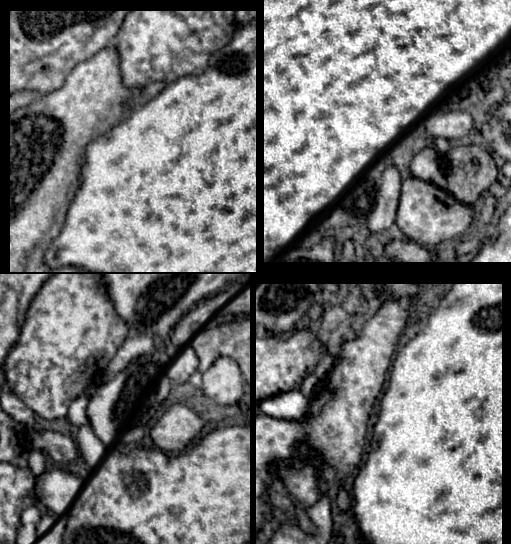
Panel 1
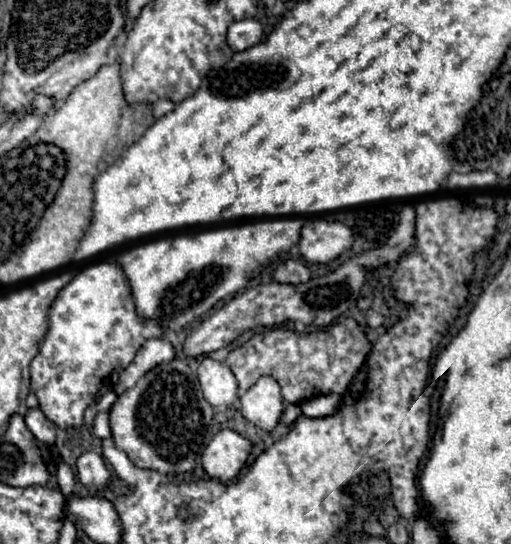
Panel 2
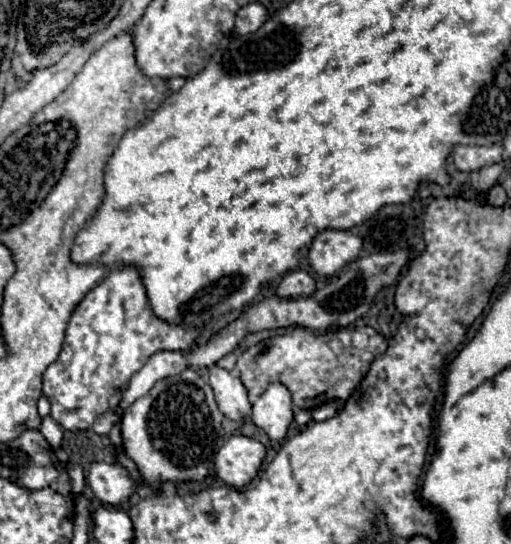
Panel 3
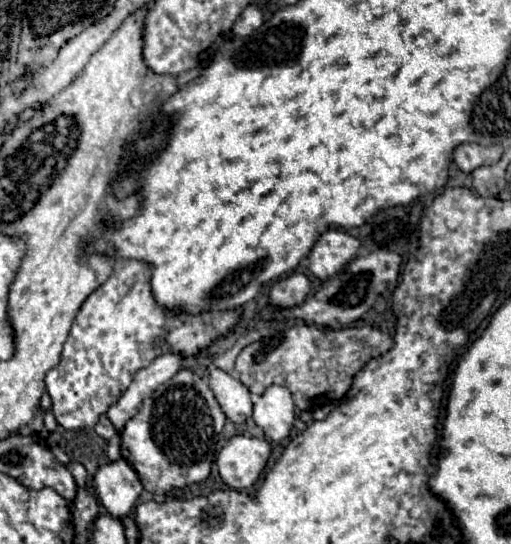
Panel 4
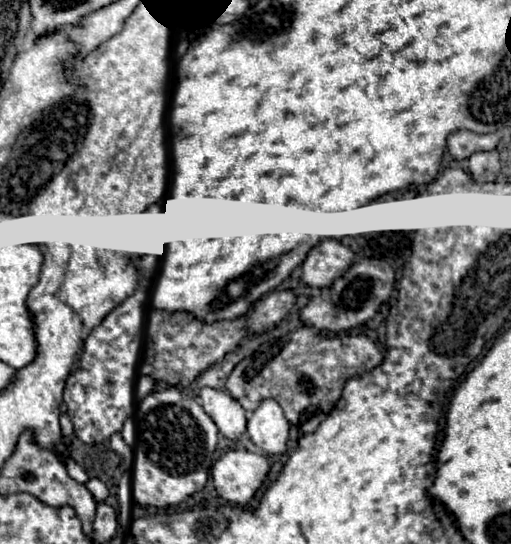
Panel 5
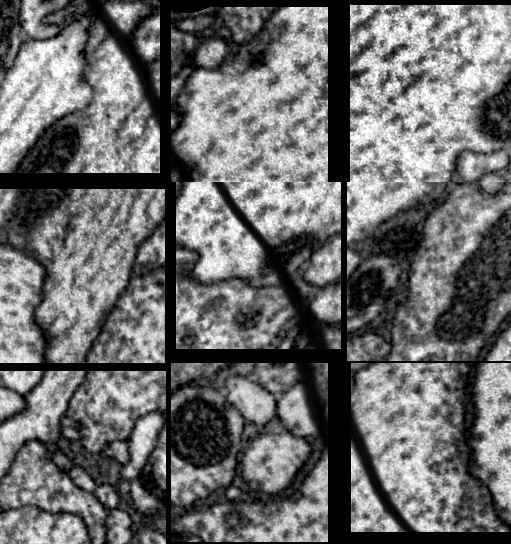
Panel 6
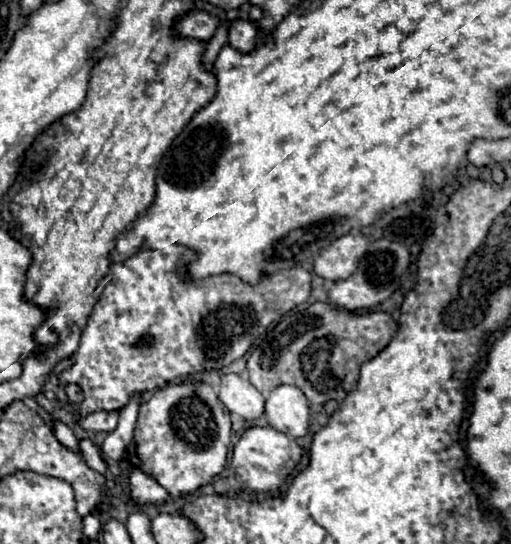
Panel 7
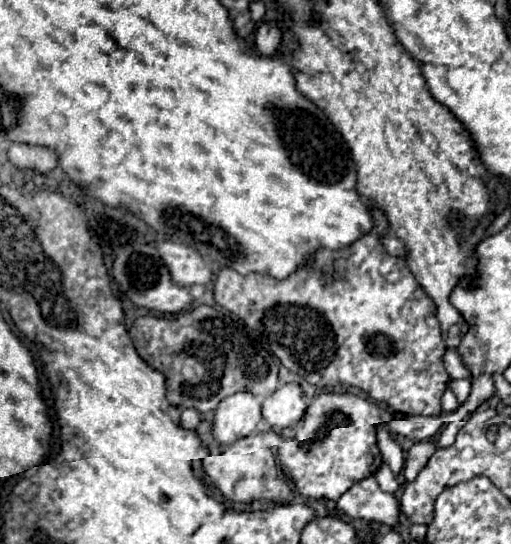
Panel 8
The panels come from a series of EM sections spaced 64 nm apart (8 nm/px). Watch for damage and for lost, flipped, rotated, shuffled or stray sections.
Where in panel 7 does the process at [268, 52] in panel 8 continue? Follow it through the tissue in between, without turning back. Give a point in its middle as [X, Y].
[241, 35]

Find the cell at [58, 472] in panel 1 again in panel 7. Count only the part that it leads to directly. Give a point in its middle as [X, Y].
[117, 540]

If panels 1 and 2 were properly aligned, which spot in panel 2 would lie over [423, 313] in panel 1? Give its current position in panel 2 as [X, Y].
[458, 309]

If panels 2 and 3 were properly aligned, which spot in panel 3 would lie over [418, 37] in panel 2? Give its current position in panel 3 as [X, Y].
[424, 18]

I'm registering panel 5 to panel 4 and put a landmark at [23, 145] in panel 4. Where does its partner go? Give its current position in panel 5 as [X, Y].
[31, 131]

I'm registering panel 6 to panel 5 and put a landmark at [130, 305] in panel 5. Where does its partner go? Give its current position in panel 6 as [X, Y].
[123, 307]

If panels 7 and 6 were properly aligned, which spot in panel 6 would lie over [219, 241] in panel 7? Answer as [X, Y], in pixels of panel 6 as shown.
[234, 240]

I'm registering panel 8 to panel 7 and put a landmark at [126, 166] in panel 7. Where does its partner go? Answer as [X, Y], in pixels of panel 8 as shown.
[385, 159]

